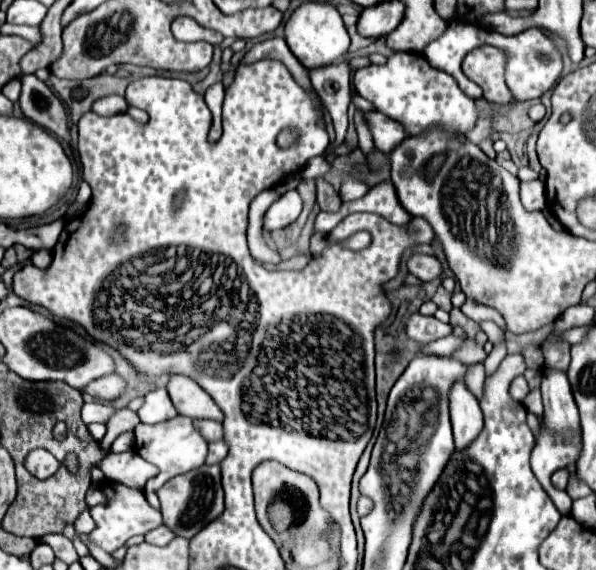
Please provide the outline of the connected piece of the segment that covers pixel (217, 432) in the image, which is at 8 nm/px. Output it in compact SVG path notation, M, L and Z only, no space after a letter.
M193 420L193 426L209 442L207 464L213 464L213 466L207 466L205 464L205 466L195 468L195 470L191 470L187 474L175 476L175 478L171 478L171 482L163 484L163 488L159 490L159 500L161 500L161 514L163 514L163 524L165 526L159 526L159 528L155 528L155 530L151 530L151 532L145 534L145 542L149 542L149 544L165 546L165 544L169 544L175 538L175 534L191 540L209 522L217 520L223 514L223 510L225 510L225 504L223 504L223 488L221 488L221 466L219 466L219 462L227 456L227 450L229 448L221 440L223 438L223 426L221 426L221 422L215 422L215 420Z

